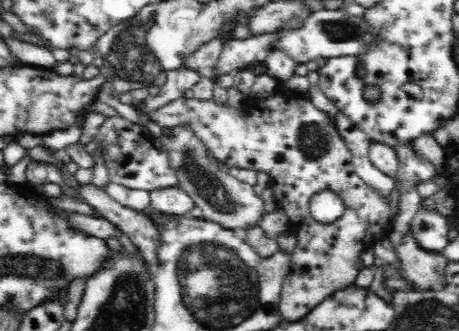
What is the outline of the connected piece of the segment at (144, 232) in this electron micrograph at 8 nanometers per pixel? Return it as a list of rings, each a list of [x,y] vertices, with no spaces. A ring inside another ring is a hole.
[[[64,178],[64,183],[67,186],[81,193],[83,201],[86,202],[90,207],[92,207],[100,216],[104,219],[107,219],[112,225],[115,225],[121,233],[128,235],[128,238],[136,245],[136,248],[144,254],[144,258],[148,263],[153,266],[158,266],[160,264],[160,257],[158,257],[158,249],[162,246],[162,235],[160,231],[155,227],[155,224],[149,222],[144,216],[141,216],[139,212],[135,212],[126,206],[118,203],[116,200],[113,200],[105,191],[105,189],[100,189],[95,185],[82,185],[75,186],[68,184],[67,179]]]

